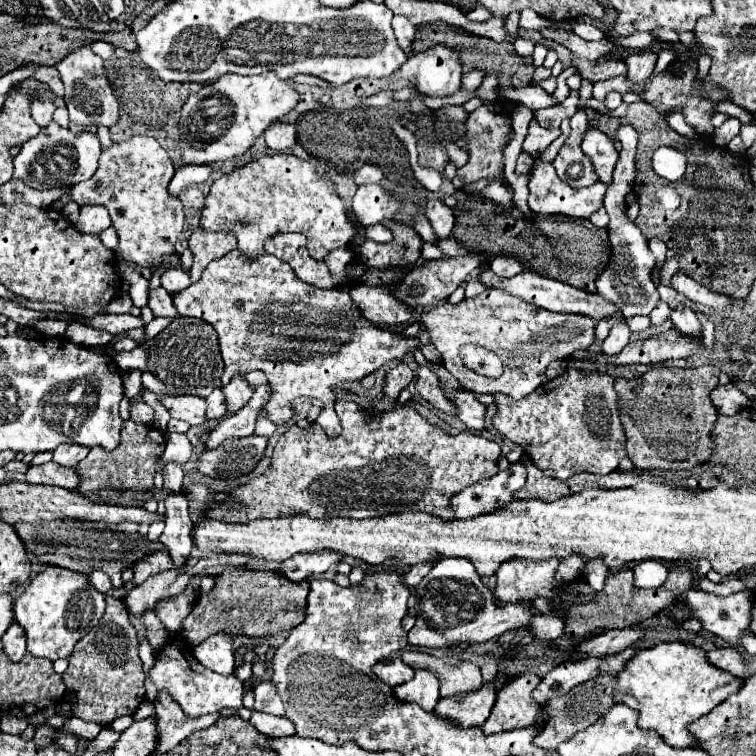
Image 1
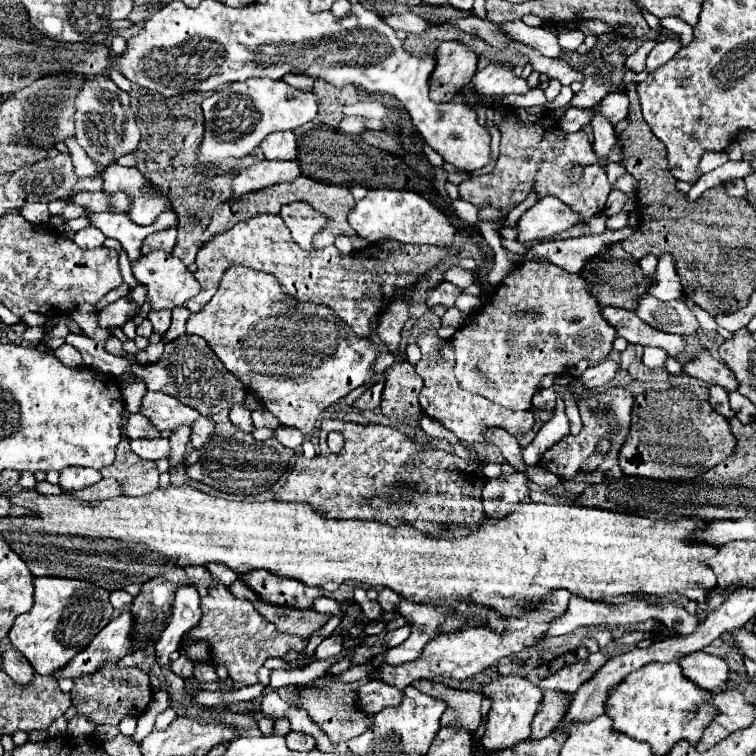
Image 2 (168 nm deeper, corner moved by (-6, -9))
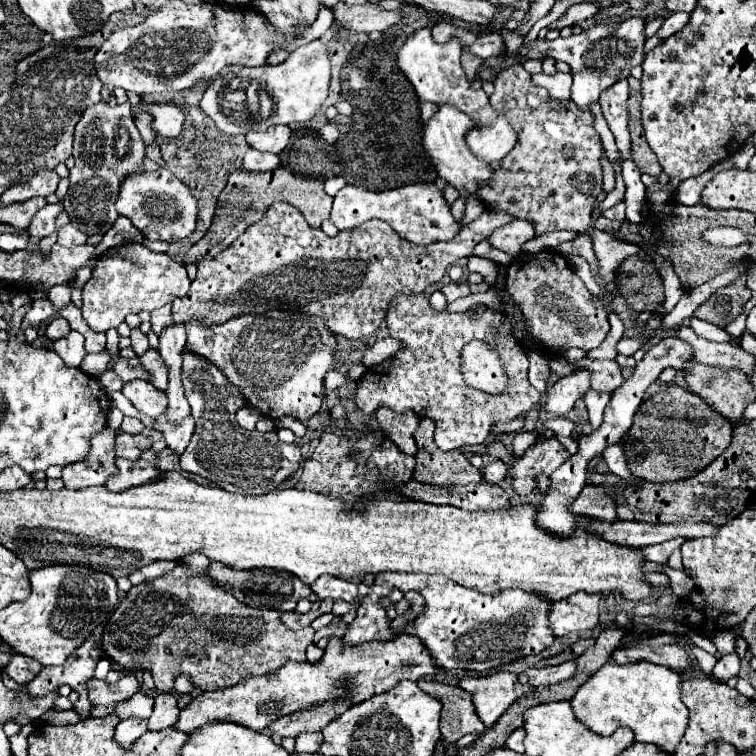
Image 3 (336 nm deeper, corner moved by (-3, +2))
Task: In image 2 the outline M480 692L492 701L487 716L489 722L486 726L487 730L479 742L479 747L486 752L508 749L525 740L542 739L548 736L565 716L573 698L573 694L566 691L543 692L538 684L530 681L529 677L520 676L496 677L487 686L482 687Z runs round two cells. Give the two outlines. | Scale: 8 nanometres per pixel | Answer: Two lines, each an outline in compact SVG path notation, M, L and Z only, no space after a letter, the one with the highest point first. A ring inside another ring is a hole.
M499 676L482 687L480 692L490 698L492 703L487 716L489 722L486 726L487 730L480 739L479 747L486 752L499 751L528 740L528 736L532 735L533 718L544 697L544 692L538 684L533 684L529 677Z
M547 690L533 718L532 735L528 736L528 740L542 739L548 736L550 731L561 722L570 702L572 702L573 694L566 691Z

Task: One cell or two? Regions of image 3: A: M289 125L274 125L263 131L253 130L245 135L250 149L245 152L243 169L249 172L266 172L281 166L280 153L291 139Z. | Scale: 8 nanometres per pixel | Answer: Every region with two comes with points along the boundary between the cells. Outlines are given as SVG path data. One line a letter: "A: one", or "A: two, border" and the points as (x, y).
A: two, border (250, 149), (258, 149), (278, 155)

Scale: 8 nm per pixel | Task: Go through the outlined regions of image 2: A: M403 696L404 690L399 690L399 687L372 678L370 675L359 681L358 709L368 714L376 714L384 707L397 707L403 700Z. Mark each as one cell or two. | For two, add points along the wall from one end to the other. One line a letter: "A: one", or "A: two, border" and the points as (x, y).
A: one

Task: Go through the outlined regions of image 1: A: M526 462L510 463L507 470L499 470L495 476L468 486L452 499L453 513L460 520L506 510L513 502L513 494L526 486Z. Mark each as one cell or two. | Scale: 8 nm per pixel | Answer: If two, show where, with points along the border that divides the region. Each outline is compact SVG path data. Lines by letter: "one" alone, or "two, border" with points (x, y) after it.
A: one

